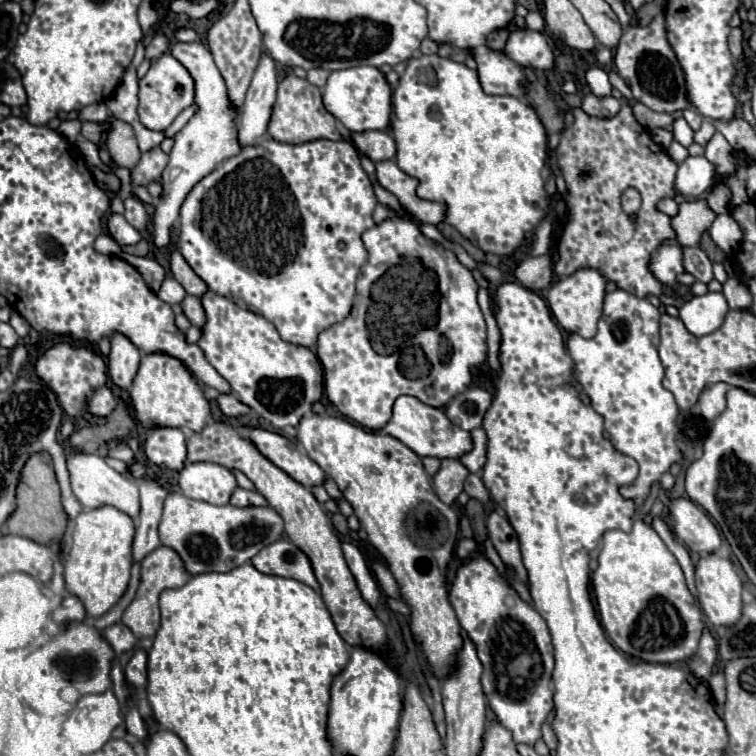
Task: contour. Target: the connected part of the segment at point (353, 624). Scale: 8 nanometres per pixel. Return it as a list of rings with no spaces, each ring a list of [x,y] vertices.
[[[224,421],[208,423],[200,433],[194,433],[188,439],[188,463],[196,463],[196,461],[212,461],[232,471],[242,471],[256,485],[256,489],[266,497],[268,505],[284,519],[284,531],[288,539],[294,541],[294,545],[298,545],[310,557],[314,565],[314,573],[322,587],[324,603],[334,619],[340,637],[348,645],[364,645],[370,649],[386,647],[386,639],[388,639],[386,627],[376,617],[376,613],[362,601],[356,581],[344,561],[342,547],[340,547],[342,543],[334,533],[330,515],[322,509],[322,505],[316,501],[310,489],[304,489],[304,485],[300,485],[282,469],[278,469],[270,459],[266,459],[256,449],[256,445],[250,439],[240,435],[230,423]]]

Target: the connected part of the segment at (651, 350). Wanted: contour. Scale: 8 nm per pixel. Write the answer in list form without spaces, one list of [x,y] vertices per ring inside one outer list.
[[[616,289],[606,293],[598,333],[590,339],[570,333],[566,341],[566,349],[574,361],[574,379],[590,397],[594,411],[604,417],[604,429],[610,435],[610,443],[618,453],[632,457],[640,465],[636,481],[620,487],[622,497],[632,499],[636,507],[644,505],[652,483],[656,483],[662,473],[670,471],[674,463],[682,461],[678,441],[680,411],[674,395],[662,387],[664,367],[658,357],[658,321],[660,311],[648,299]]]

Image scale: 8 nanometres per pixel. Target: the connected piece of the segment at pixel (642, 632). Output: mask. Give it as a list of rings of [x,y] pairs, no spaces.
[[[642,515],[634,517],[630,533],[604,533],[598,569],[592,573],[592,591],[604,631],[626,655],[650,663],[674,663],[696,653],[704,627],[702,611],[684,583],[676,557]]]

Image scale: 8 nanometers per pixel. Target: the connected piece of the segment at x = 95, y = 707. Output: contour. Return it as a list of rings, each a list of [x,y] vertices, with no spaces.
[[[108,689],[100,695],[84,695],[72,709],[64,735],[72,741],[74,749],[90,755],[110,739],[112,731],[122,725],[122,713],[116,695]]]

